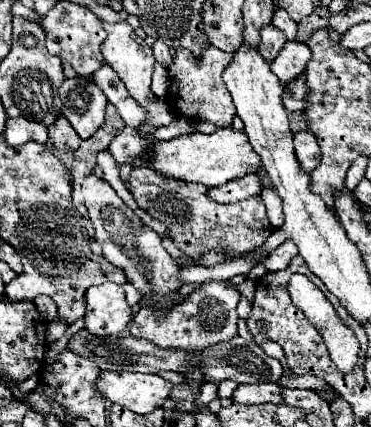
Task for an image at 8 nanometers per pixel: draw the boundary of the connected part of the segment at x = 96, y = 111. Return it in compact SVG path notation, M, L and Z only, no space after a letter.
M74 77L62 83L58 95L62 99L62 115L82 139L94 135L104 123L106 95L98 85L86 81L84 77Z

